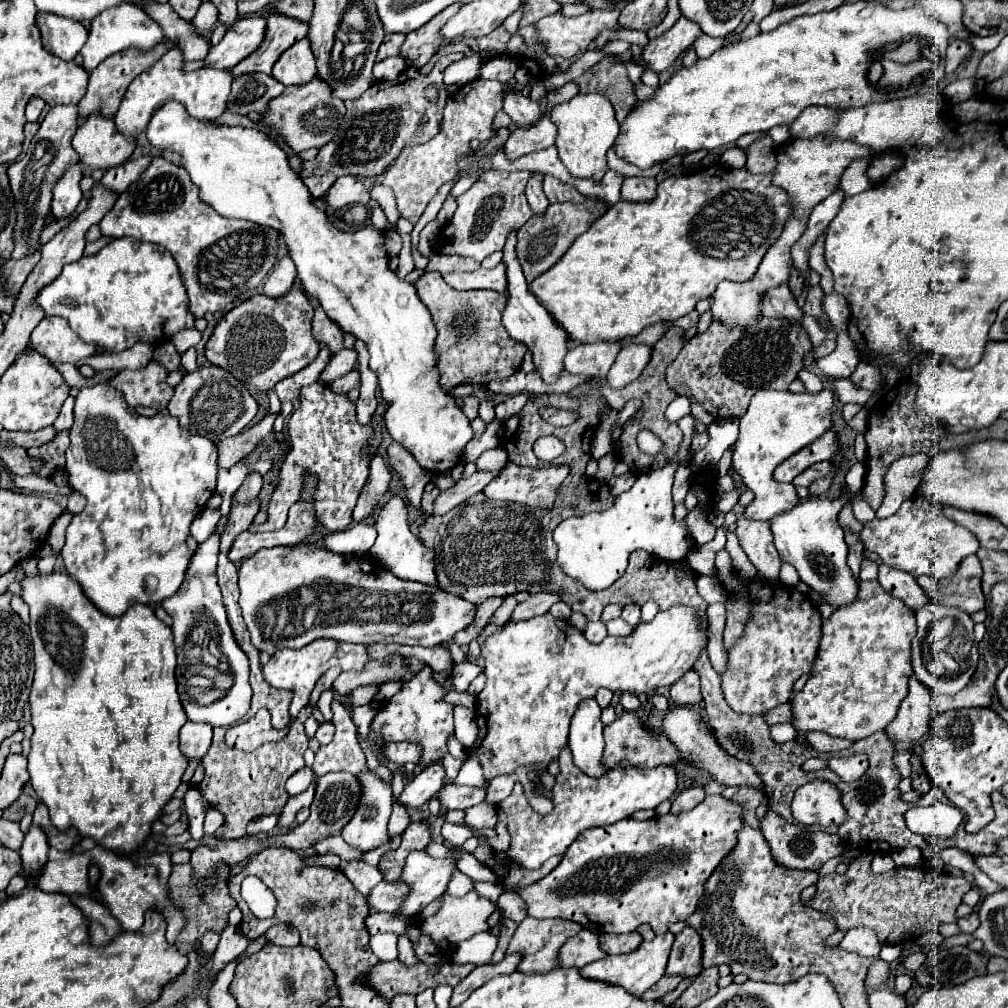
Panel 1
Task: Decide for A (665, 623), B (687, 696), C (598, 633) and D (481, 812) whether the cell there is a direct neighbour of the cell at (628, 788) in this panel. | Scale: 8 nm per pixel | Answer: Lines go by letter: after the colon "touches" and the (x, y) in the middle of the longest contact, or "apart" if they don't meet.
A: touches (560, 750)
B: apart
C: apart
D: touches (496, 817)

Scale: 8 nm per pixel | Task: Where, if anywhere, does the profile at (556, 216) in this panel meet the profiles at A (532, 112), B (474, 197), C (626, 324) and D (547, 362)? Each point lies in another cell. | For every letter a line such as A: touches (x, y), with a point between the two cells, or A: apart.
A: apart
B: touches (525, 221)
C: touches (567, 249)
D: touches (518, 259)

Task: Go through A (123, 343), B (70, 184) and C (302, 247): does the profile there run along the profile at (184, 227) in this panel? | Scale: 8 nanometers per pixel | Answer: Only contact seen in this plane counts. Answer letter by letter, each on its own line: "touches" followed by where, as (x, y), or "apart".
A: touches (174, 261)
B: apart
C: touches (218, 213)

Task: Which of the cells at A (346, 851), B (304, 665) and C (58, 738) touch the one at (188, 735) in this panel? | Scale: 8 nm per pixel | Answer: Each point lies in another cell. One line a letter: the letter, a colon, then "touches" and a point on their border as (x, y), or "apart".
A: apart
B: apart
C: touches (179, 742)

